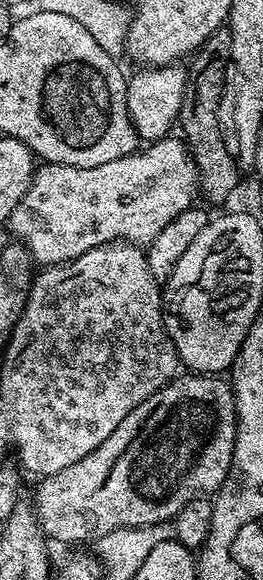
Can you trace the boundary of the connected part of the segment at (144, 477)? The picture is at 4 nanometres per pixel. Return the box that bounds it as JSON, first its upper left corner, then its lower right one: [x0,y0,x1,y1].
[37,374,237,544]

